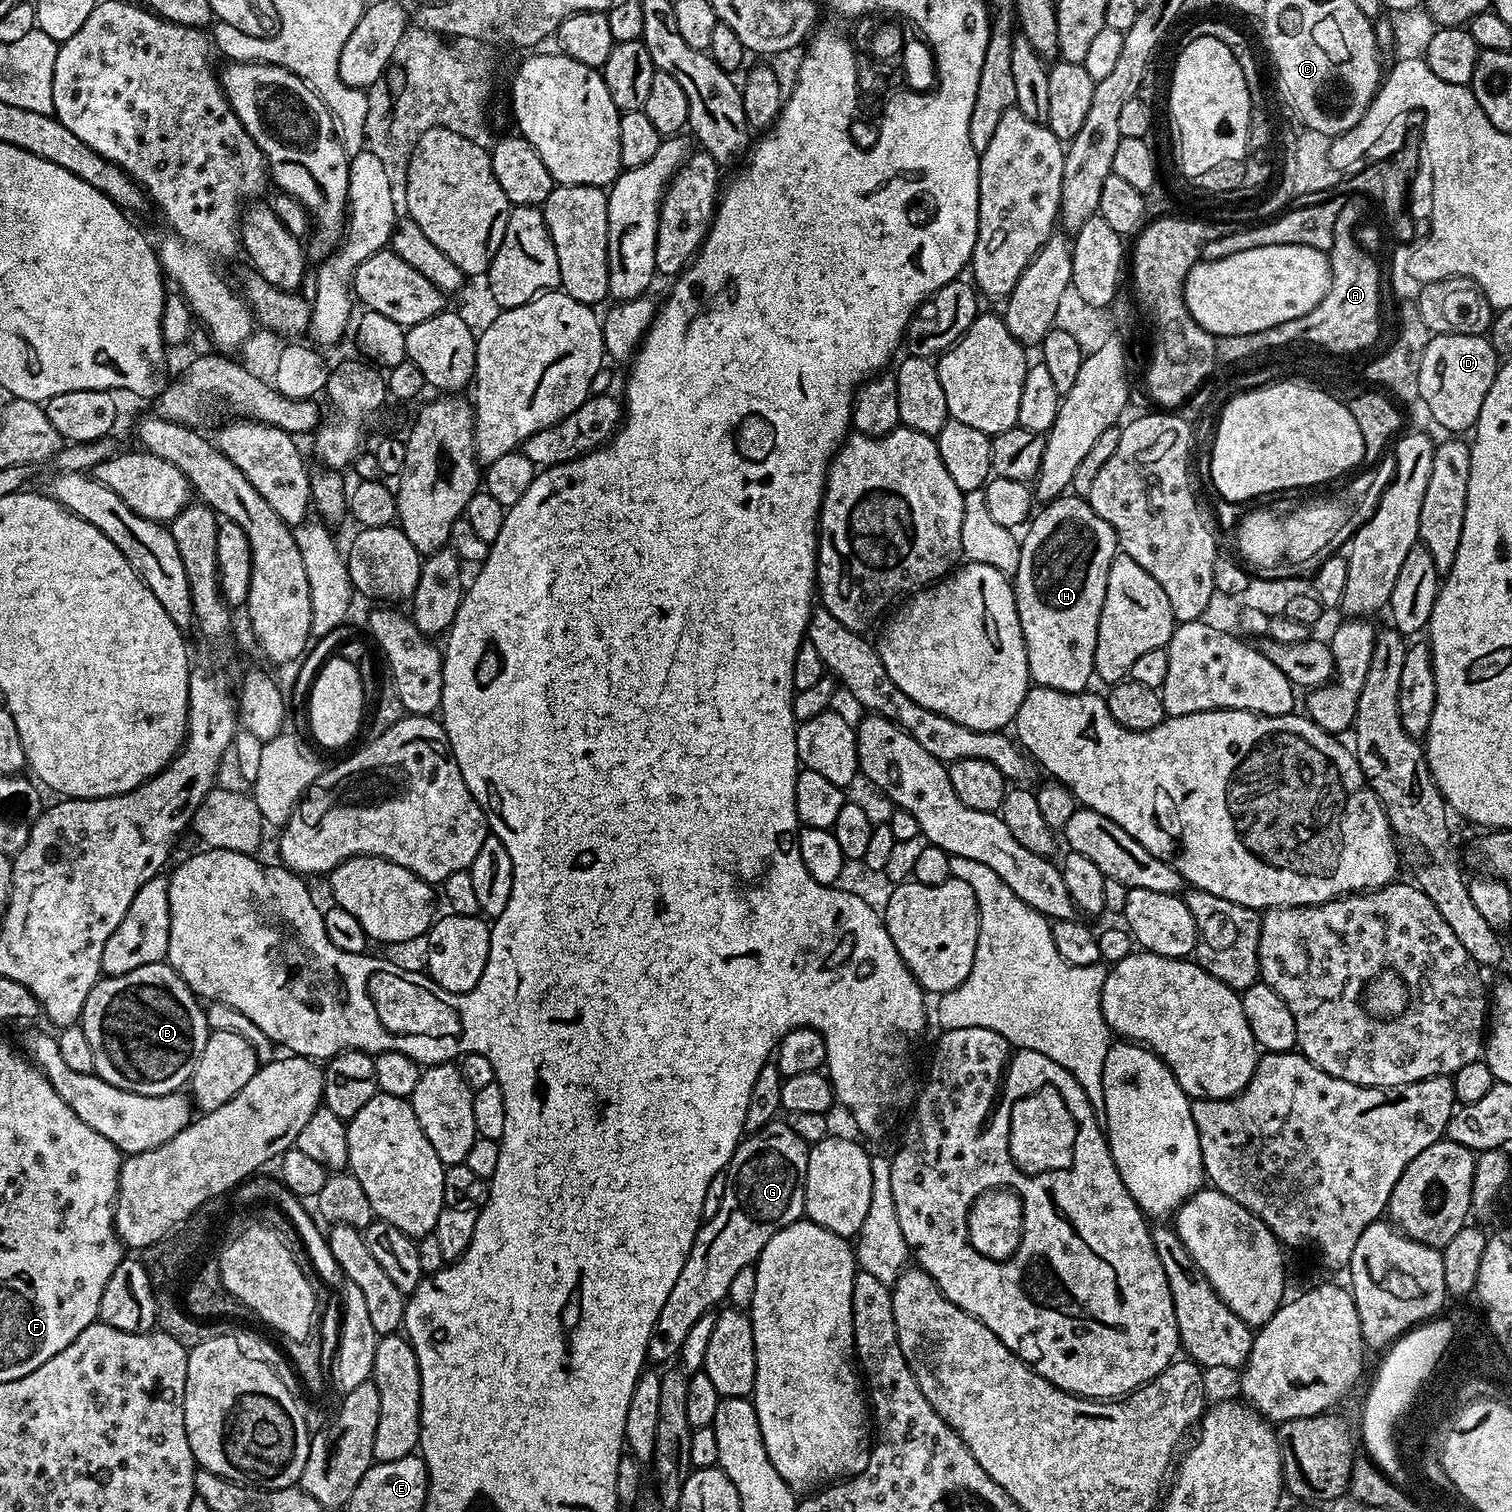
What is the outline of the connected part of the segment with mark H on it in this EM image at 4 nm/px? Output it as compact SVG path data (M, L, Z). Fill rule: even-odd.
M1075 494L1058 496L1043 507L1031 517L1026 528L1028 533L1020 540L1018 570L1014 577L1016 609L1028 651L1028 674L1033 685L1063 692L1082 692L1089 687L1088 679L1094 676L1098 622L1106 598L1110 562L1118 551L1118 537L1105 520L1094 514L1087 499Z

